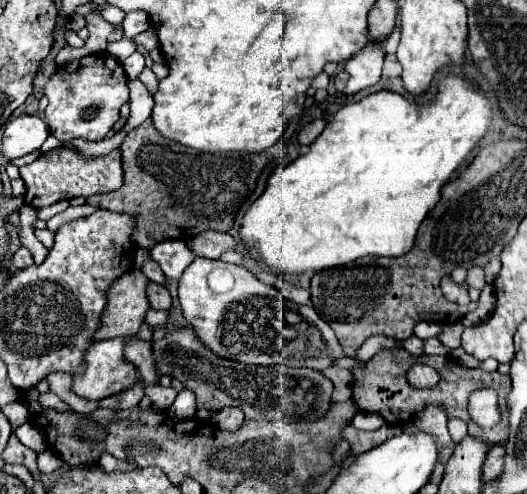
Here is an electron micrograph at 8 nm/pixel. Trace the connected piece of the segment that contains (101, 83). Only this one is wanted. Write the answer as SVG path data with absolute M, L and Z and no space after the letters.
M96 53L82 57L80 61L72 61L66 67L60 67L46 83L46 97L48 97L48 107L46 107L46 121L50 125L50 135L56 137L62 145L74 141L74 139L84 139L84 141L100 141L108 135L112 125L120 119L120 107L128 99L128 77L122 69L122 63L116 61L110 53Z

